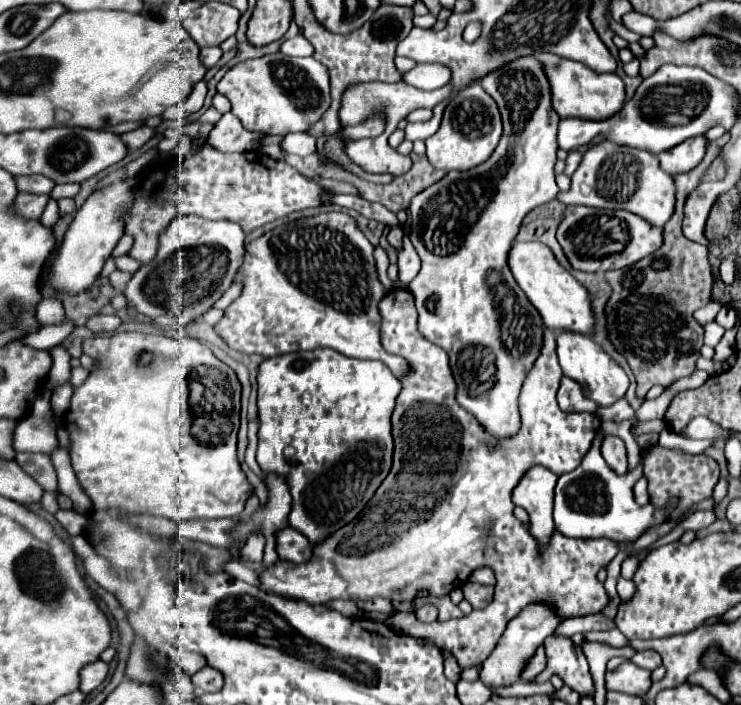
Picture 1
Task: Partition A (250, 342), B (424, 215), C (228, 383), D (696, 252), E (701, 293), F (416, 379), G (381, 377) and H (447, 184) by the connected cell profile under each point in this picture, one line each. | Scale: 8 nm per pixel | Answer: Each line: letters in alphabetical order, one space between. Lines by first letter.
A
B H
C
D E
F
G

